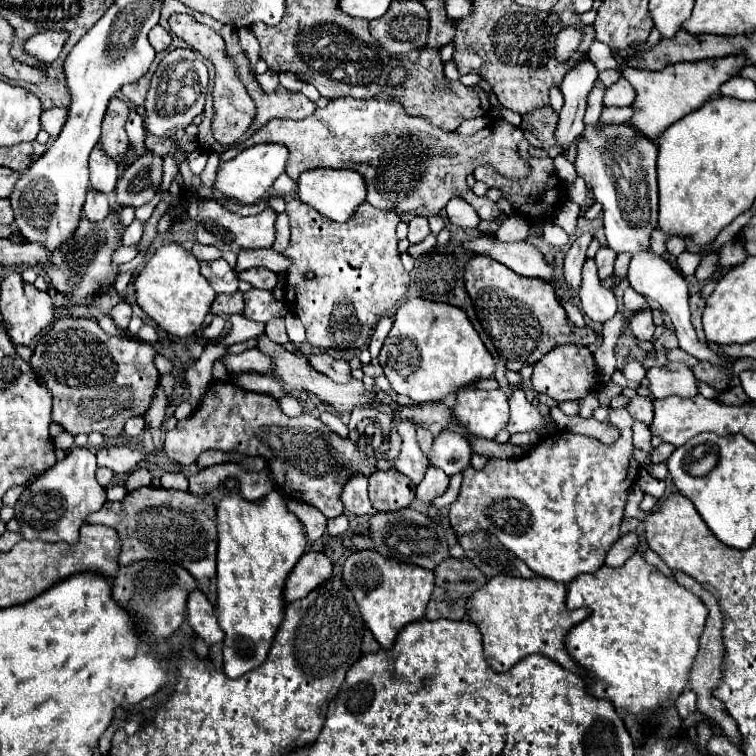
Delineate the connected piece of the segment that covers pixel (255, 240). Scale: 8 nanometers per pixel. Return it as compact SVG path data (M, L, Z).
M214 199L202 201L200 203L200 213L198 213L198 243L202 245L212 245L220 251L246 251L246 249L272 249L276 241L276 217L278 213L274 209L264 209L262 213L254 217L240 217L218 205Z

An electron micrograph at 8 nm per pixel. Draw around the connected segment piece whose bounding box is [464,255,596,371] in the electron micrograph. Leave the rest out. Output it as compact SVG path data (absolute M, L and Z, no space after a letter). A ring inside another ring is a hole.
M474 255L468 261L464 279L478 321L490 335L504 365L512 371L520 371L522 365L534 365L548 351L556 349L556 345L590 345L596 341L596 335L590 327L580 329L568 321L568 315L554 293L554 287L544 279L518 275L486 255Z

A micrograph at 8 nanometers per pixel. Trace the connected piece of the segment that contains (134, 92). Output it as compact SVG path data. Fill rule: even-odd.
M144 75L140 81L132 83L132 85L124 85L122 93L134 103L134 105L142 105L144 103L144 81L150 81L152 75Z

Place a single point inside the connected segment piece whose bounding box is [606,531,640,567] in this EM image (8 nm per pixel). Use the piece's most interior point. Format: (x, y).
(627, 545)

